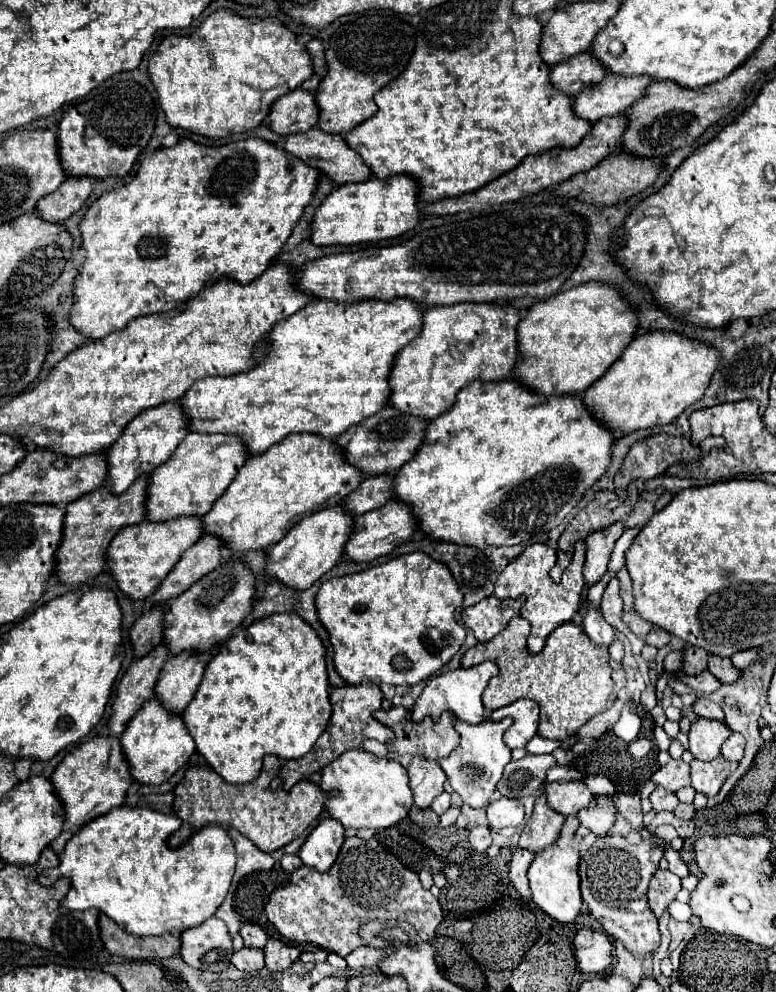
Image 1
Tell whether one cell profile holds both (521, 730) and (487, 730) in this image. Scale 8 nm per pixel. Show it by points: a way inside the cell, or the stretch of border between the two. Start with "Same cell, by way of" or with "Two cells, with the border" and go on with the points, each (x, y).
Two cells, with the border (487, 718), (499, 721), (506, 717), (513, 717), (512, 726), (504, 733), (505, 744), (512, 751)

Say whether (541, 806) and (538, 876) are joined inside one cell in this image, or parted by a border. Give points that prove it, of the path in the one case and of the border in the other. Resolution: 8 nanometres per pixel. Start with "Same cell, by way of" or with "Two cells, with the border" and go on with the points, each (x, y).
Two cells, with the border (534, 853), (539, 853), (557, 840), (563, 829), (566, 817)

